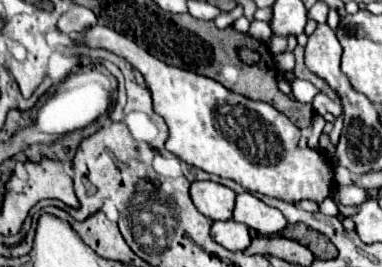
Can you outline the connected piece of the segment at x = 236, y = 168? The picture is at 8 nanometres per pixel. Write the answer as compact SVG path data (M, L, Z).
M92 26L82 42L92 48L110 50L142 72L154 98L154 112L160 114L170 128L166 150L186 164L220 178L230 178L250 192L266 194L290 204L300 200L314 200L320 204L332 194L332 160L320 150L300 148L300 130L274 106L230 92L220 82L206 76L168 66L136 42L106 26Z

